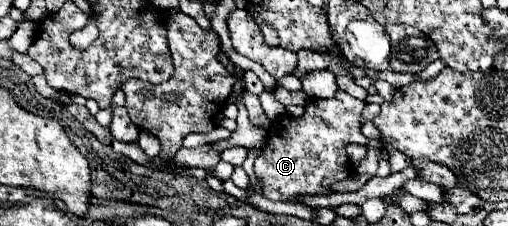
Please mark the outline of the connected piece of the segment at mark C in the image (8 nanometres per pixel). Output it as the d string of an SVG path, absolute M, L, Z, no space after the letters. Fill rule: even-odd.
M337 90L333 98L329 100L311 100L305 106L305 114L301 118L283 116L271 122L267 128L267 144L255 160L255 174L263 184L263 196L269 200L281 200L281 202L297 202L301 196L315 196L315 194L331 194L331 184L341 182L351 176L353 164L349 162L345 154L345 144L355 142L365 146L369 138L361 134L361 110L365 108L365 102L349 96L343 90Z

